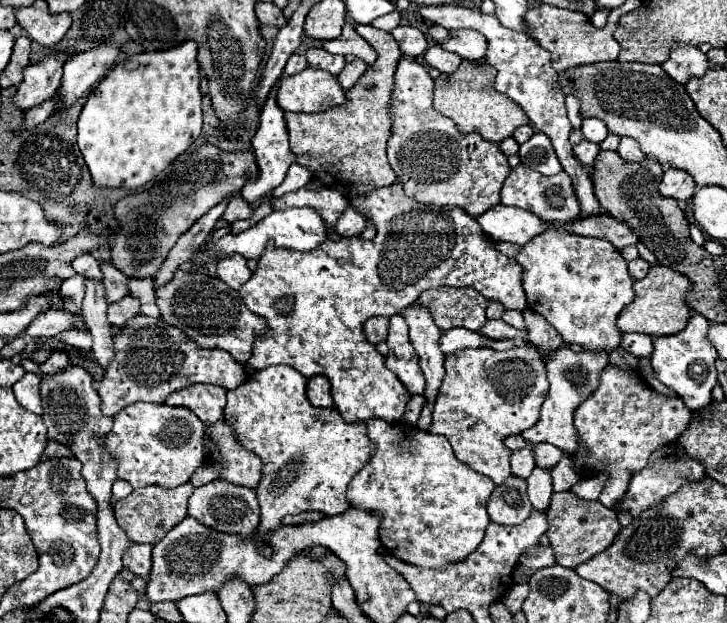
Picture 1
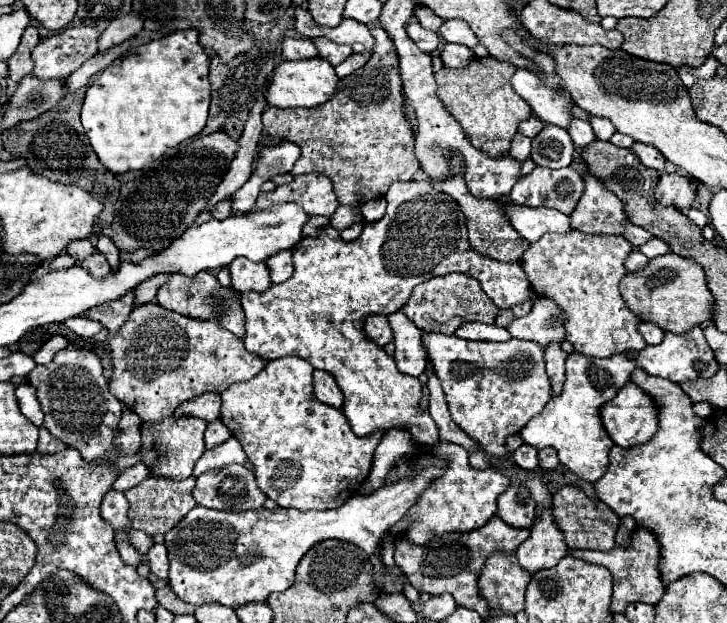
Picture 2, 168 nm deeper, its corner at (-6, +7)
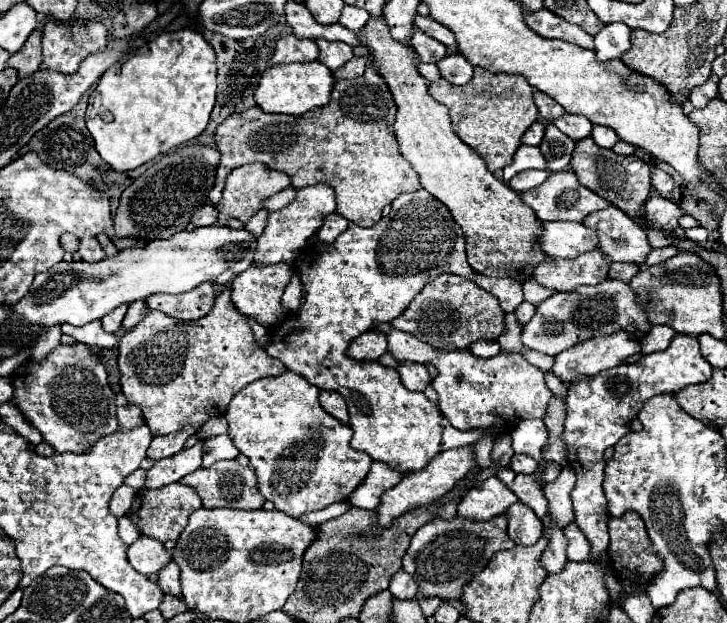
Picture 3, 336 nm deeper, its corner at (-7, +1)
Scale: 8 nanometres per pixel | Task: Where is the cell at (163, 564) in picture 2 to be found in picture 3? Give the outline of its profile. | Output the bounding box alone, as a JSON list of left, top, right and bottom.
[158,562,180,596]

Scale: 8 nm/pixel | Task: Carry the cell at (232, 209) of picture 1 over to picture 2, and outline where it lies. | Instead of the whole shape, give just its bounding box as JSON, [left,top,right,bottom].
[211,200,235,220]

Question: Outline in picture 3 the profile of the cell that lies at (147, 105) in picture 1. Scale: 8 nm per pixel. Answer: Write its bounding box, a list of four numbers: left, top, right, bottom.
[86,28,216,172]

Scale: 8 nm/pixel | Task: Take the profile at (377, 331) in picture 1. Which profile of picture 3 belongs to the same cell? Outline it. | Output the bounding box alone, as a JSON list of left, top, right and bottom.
[346,332,386,362]

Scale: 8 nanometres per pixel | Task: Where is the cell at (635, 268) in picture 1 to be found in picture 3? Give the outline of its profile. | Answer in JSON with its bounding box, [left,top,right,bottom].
[608,262,638,282]

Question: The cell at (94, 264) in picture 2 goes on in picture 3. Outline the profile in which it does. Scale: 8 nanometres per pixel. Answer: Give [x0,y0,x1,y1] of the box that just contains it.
[78,232,104,262]

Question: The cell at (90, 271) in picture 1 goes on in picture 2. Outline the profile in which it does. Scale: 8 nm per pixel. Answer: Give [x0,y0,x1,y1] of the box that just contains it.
[67,240,97,262]

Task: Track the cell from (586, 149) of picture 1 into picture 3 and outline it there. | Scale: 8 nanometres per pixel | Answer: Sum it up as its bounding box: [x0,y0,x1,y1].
[552,112,592,142]

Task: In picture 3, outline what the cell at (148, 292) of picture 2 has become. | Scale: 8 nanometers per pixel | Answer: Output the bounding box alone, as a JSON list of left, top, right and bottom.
[122,302,148,330]

